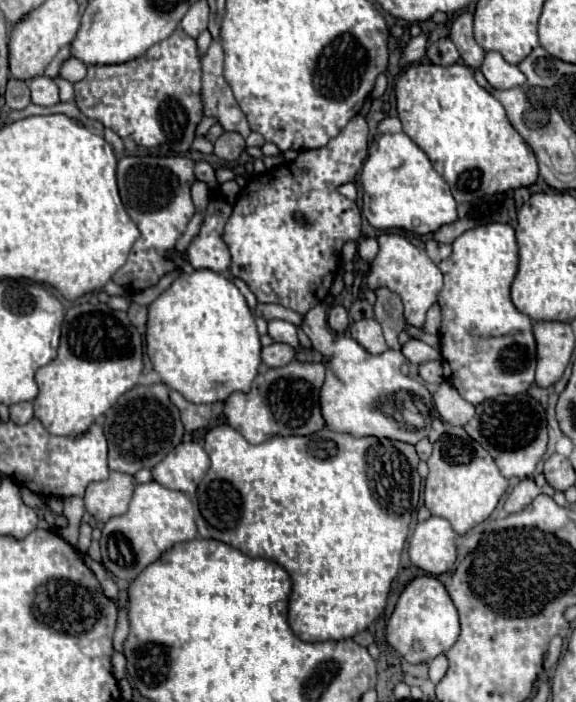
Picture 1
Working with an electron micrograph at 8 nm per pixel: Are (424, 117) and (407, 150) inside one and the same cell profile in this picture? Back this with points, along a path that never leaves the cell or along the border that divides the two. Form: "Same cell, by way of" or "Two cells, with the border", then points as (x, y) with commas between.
Two cells, with the border (399, 118), (406, 134), (427, 154), (433, 167), (449, 184), (451, 193), (459, 205)

